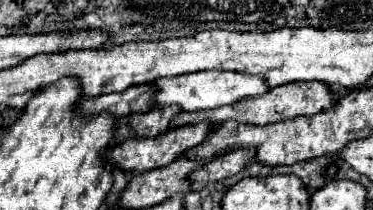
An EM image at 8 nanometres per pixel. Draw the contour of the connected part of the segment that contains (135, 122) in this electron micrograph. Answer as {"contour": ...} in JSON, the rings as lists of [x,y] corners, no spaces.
{"contour":[[[153,107],[151,111],[147,113],[141,113],[141,115],[135,115],[135,117],[129,117],[129,125],[131,129],[137,133],[137,137],[157,137],[159,133],[167,131],[169,129],[169,119],[173,115],[177,115],[181,109],[179,107]]]}

